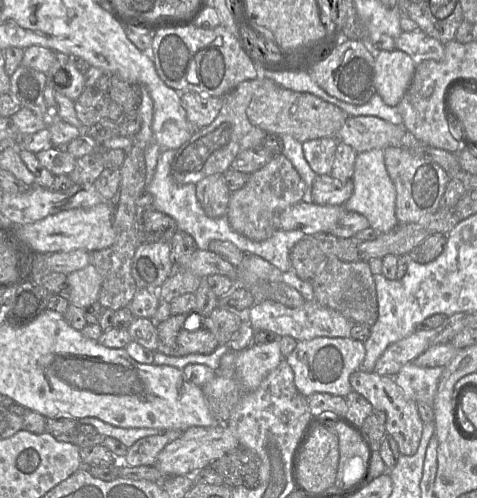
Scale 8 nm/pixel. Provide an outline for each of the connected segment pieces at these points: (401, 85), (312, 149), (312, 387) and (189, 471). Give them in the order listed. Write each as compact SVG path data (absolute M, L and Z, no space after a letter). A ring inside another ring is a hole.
M374 50L374 86L386 105L398 105L412 81L415 67L405 52Z
M333 137L308 140L302 143L304 157L317 175L329 175L337 150L338 139Z
M317 337L298 341L293 352L285 358L294 373L294 383L305 397L314 393L329 393L346 397L351 391L350 375L361 368L366 355L364 343L352 338Z
M223 423L209 427L190 427L161 450L154 466L164 477L192 475L237 446L239 446L237 438Z

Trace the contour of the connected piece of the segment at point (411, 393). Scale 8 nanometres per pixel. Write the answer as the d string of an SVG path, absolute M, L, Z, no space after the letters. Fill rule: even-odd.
M410 362L394 379L407 398L433 404L442 372L443 367L420 367Z

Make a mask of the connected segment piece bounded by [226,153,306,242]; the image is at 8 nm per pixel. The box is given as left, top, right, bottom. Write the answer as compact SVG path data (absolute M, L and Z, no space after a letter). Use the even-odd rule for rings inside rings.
M281 153L261 169L249 174L246 184L229 198L226 216L237 233L254 242L262 242L279 229L279 214L300 201L306 192L306 185L292 163Z

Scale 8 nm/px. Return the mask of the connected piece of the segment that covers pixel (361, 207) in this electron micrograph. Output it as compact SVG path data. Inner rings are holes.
M372 149L356 155L352 176L353 193L343 208L348 212L356 212L367 218L369 227L383 234L391 231L397 224L395 215L396 190L391 181L384 162L384 150Z

